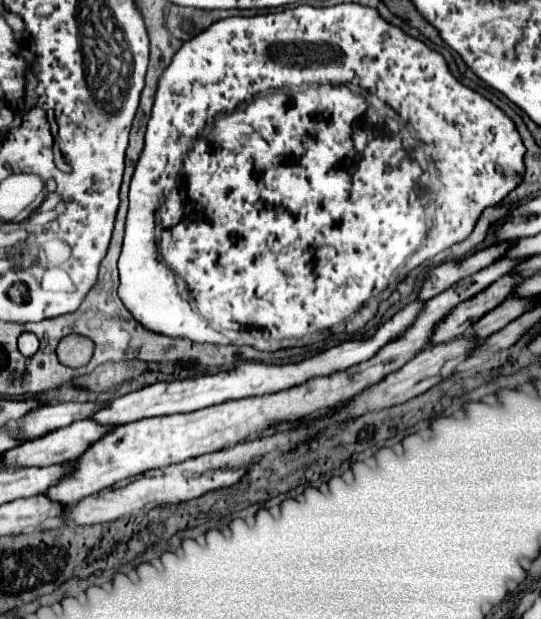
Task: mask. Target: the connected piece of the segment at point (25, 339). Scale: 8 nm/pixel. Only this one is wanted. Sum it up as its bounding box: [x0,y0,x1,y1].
[17,333,39,355]

